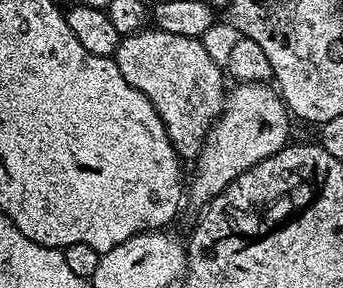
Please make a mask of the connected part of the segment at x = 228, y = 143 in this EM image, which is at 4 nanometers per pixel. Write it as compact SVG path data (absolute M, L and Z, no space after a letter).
M234 83L228 89L221 113L209 127L201 152L192 165L193 177L187 180L188 203L189 200L193 204L216 201L225 187L239 178L239 174L251 170L251 166L263 162L263 158L271 158L271 154L281 152L289 140L289 120L291 113L272 83Z

